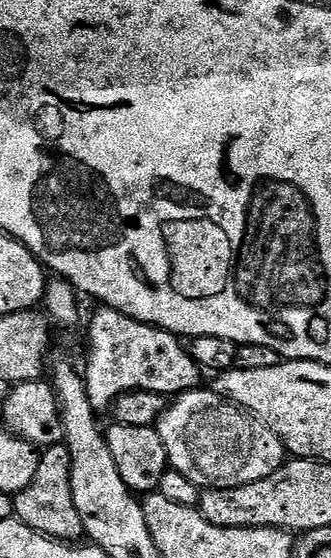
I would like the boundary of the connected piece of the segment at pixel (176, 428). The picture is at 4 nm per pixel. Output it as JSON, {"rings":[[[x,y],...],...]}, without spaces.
{"rings":[[[212,390],[202,391],[179,392],[158,419],[156,427],[173,471],[175,468],[188,483],[205,490],[248,486],[286,463],[288,453],[282,440],[264,422]]]}

